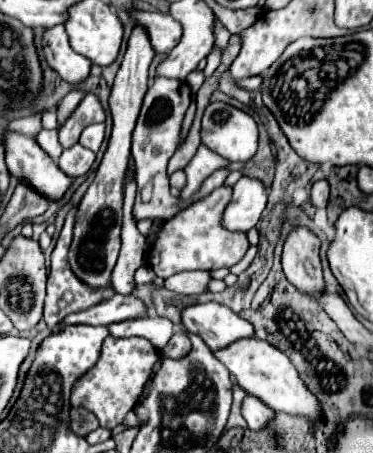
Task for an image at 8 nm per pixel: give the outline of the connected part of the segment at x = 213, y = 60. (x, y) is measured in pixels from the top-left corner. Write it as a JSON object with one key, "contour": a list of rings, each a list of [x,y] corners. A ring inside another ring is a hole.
{"contour":[[[212,49],[209,55],[206,57],[207,64],[203,70],[205,78],[212,76],[216,68],[220,65],[221,62],[221,51],[217,49]]]}

